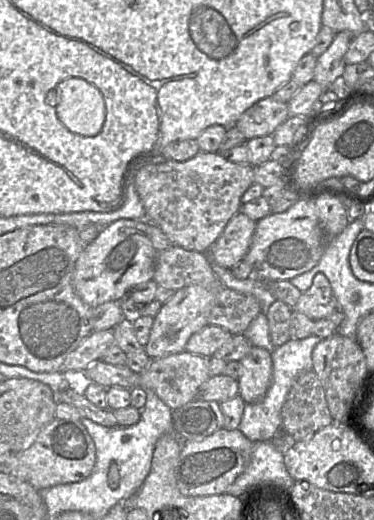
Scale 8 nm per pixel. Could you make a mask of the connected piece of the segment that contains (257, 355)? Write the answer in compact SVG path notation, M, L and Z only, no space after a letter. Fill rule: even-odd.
M253 346L240 360L242 376L239 378L239 396L245 403L257 403L263 399L273 377L271 352Z

